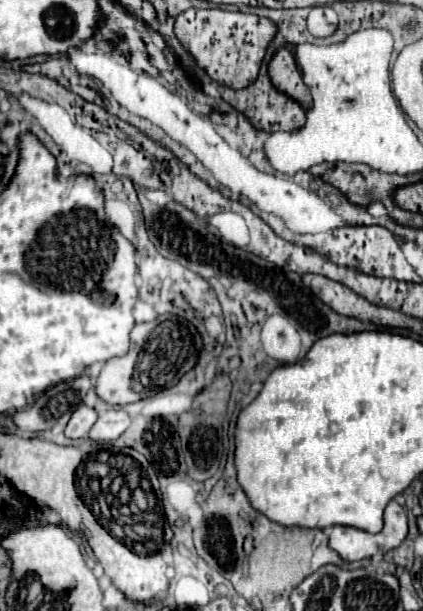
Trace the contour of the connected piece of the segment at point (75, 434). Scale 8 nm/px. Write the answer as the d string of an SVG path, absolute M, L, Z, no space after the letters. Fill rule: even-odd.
M81 405L75 409L75 413L71 415L67 427L65 427L65 435L69 439L81 439L81 437L87 437L91 427L95 425L97 421L97 411L93 407L87 407L87 405Z

